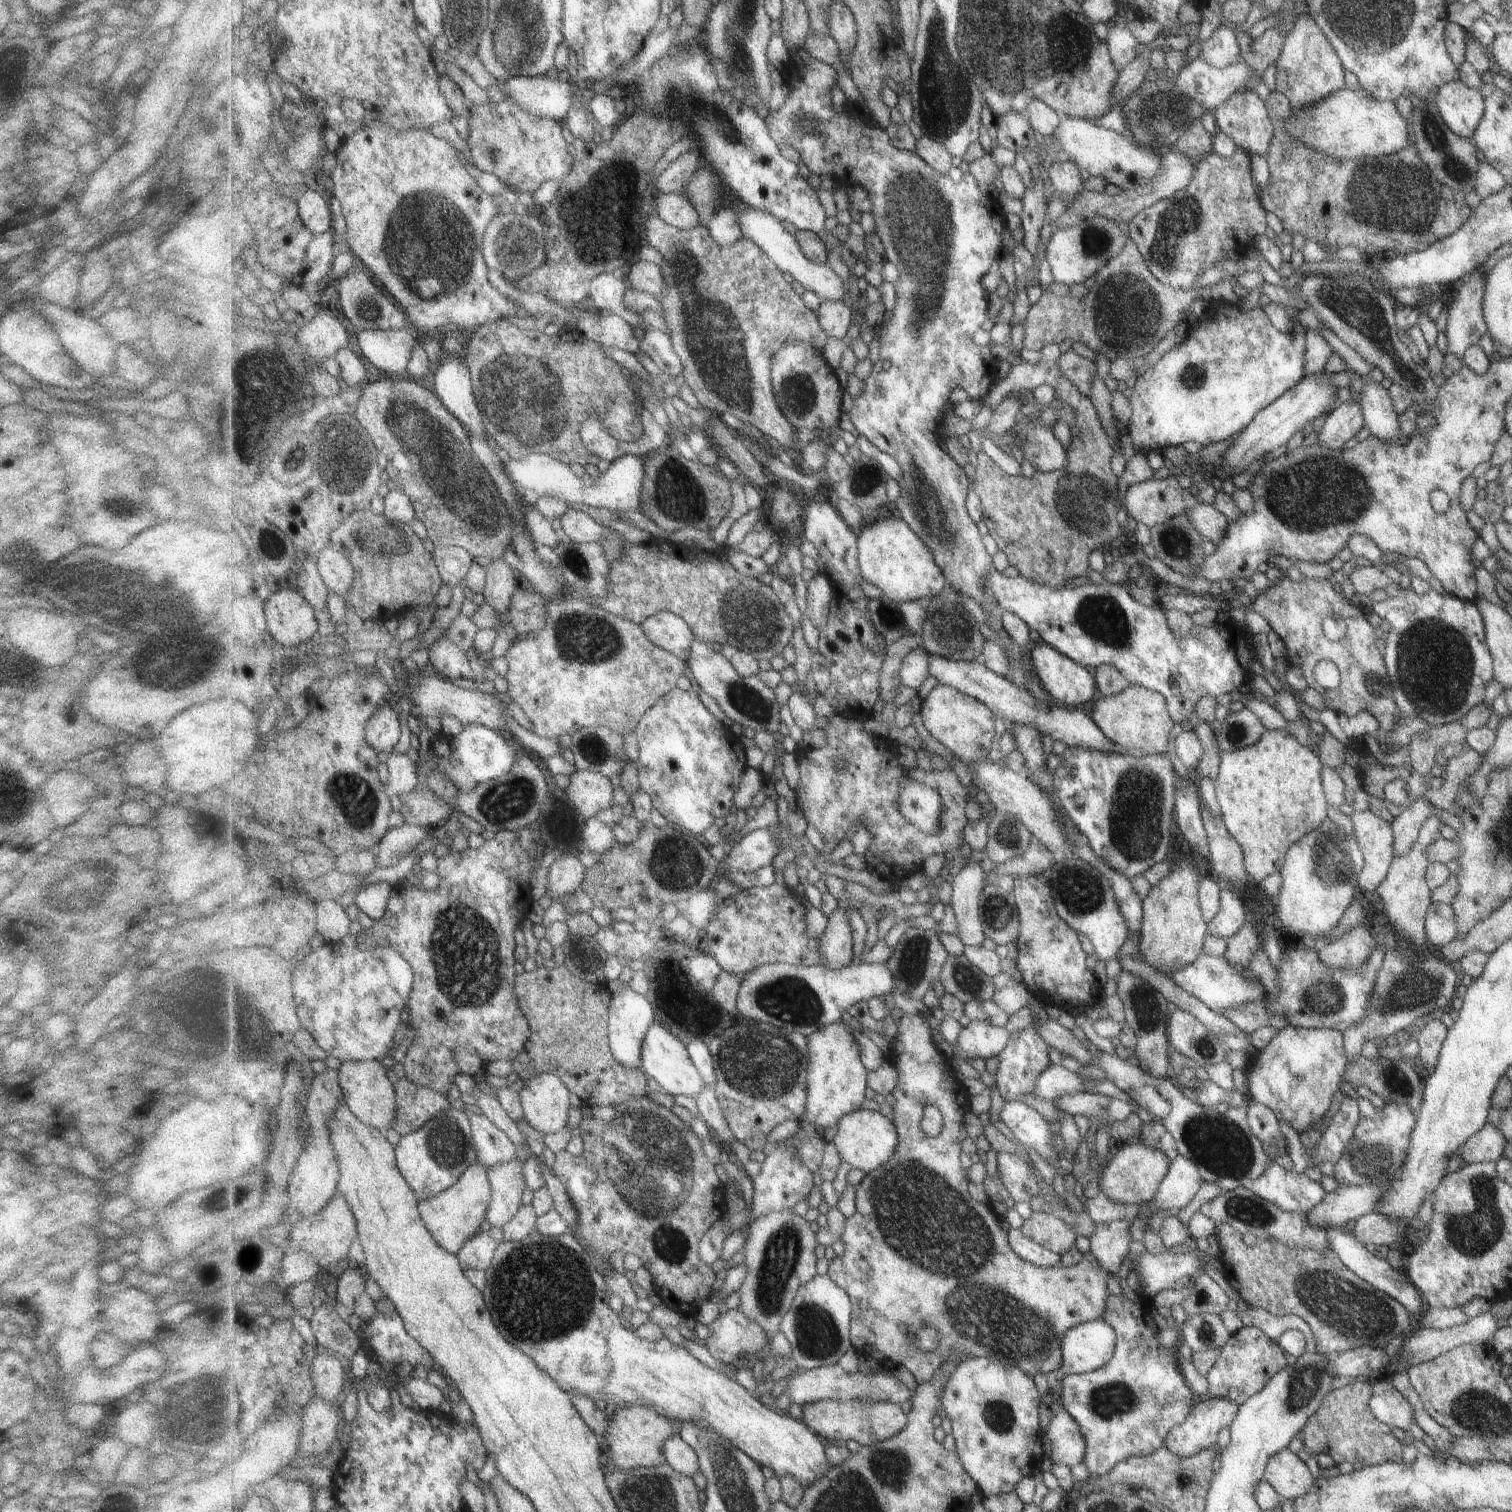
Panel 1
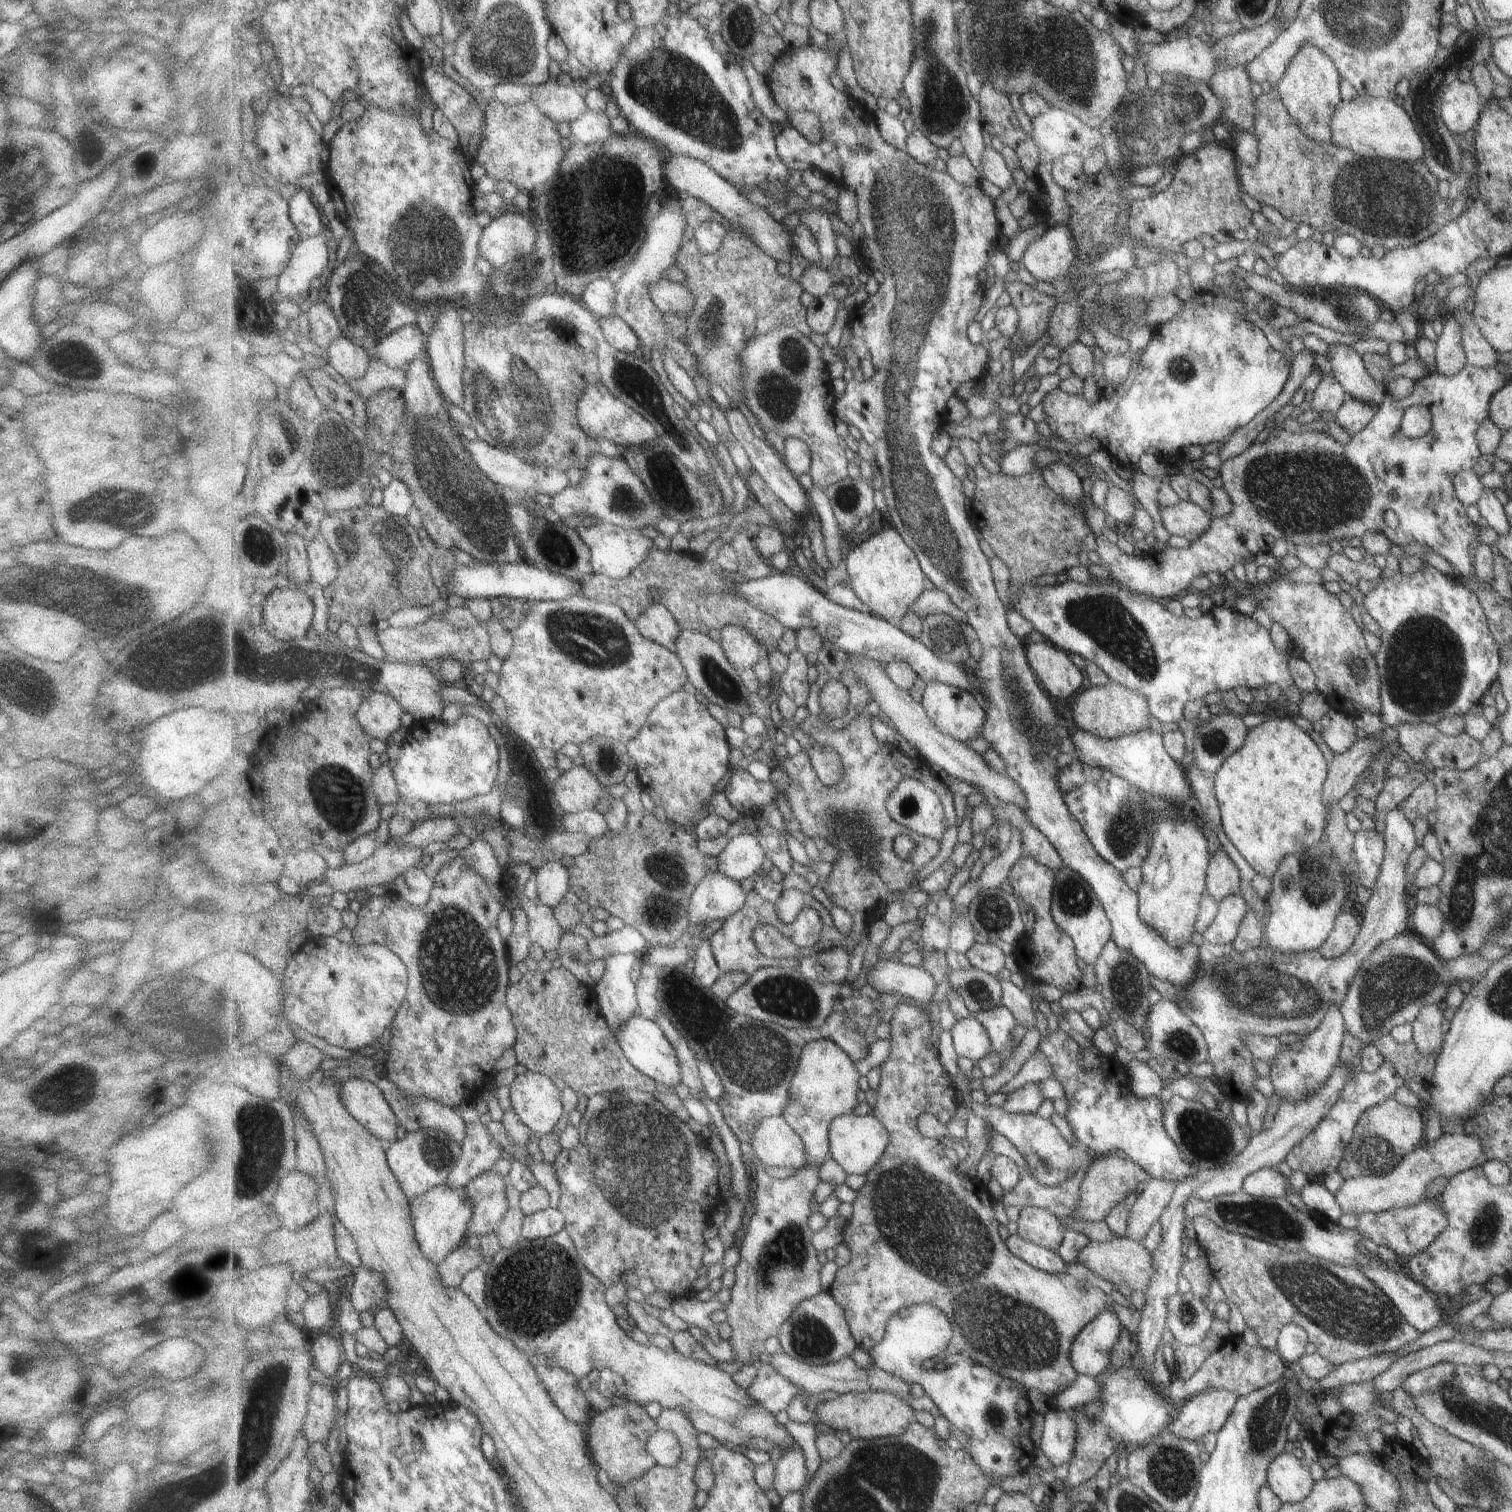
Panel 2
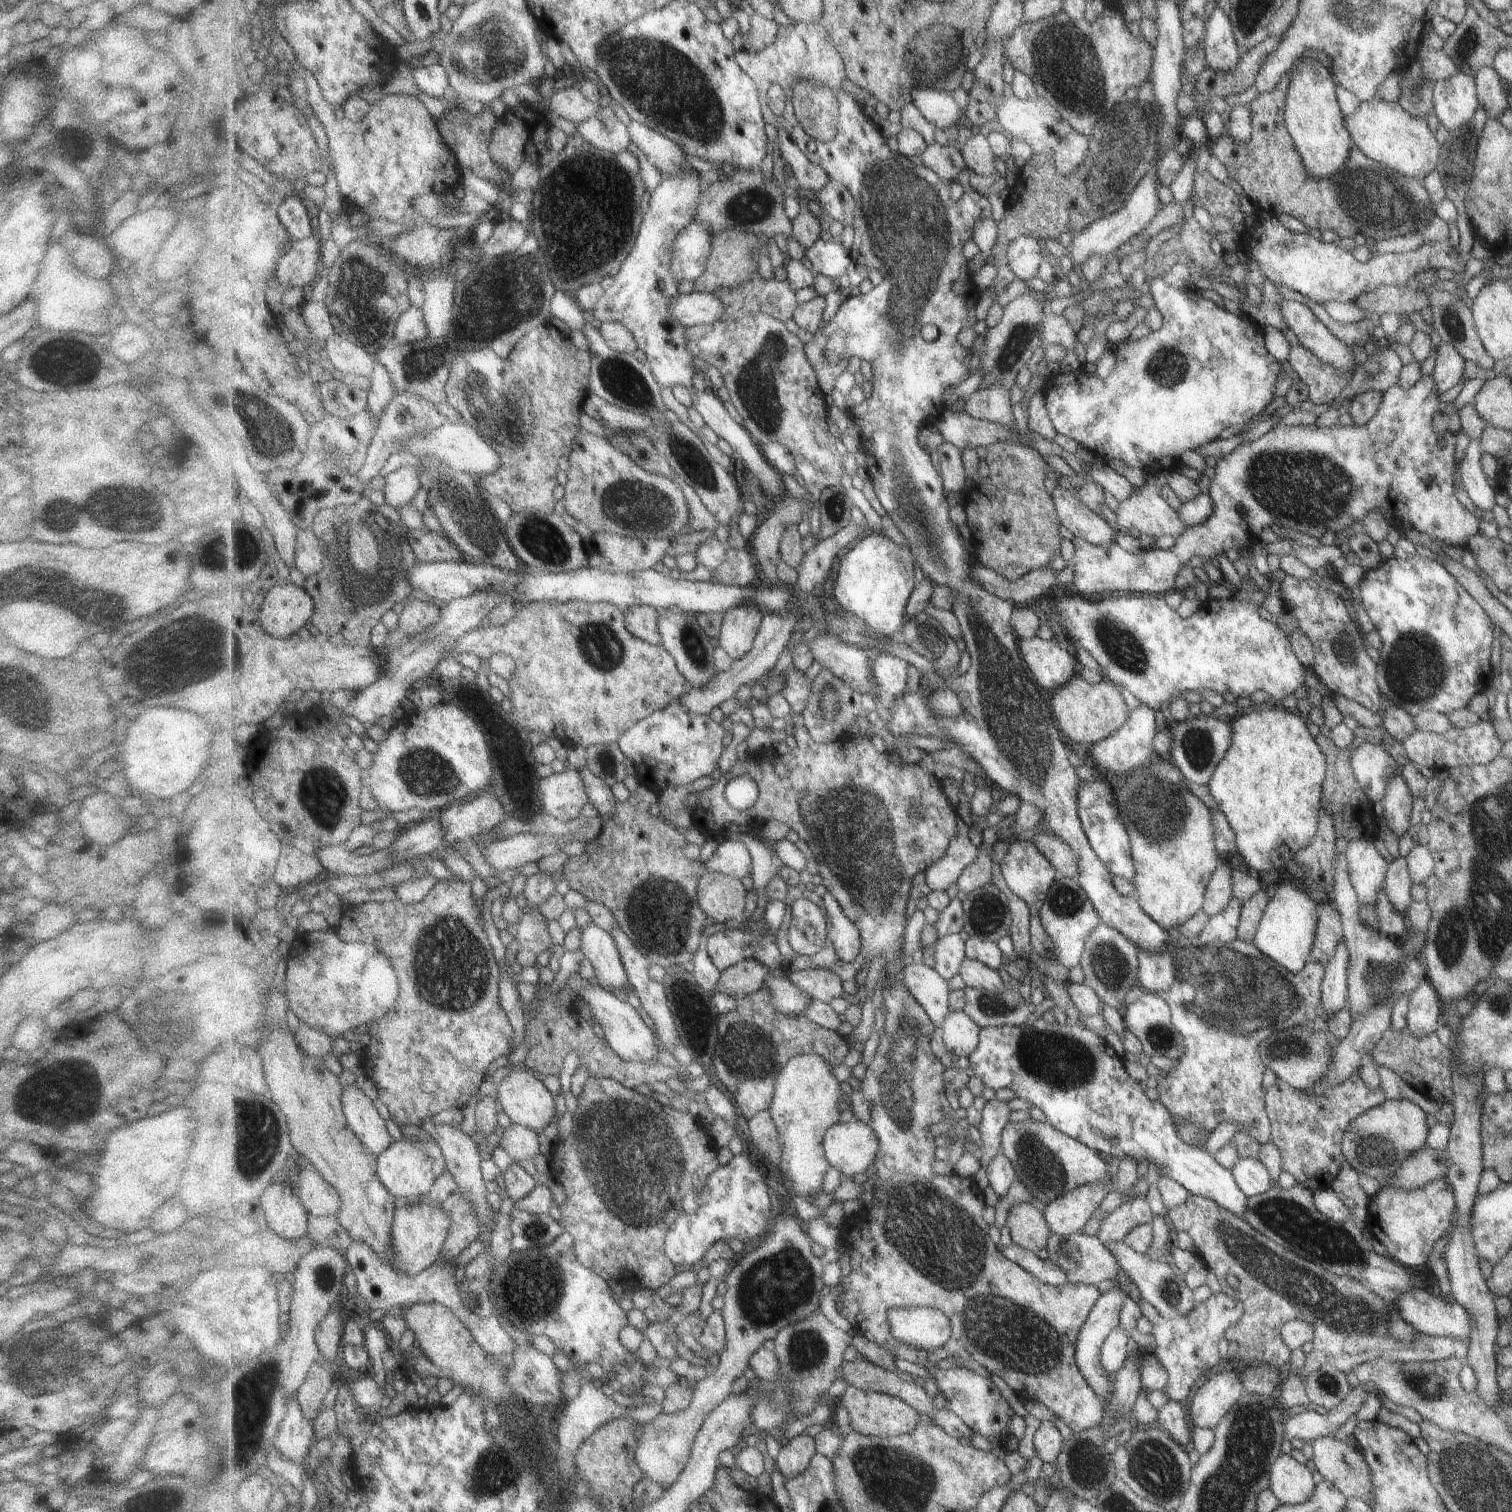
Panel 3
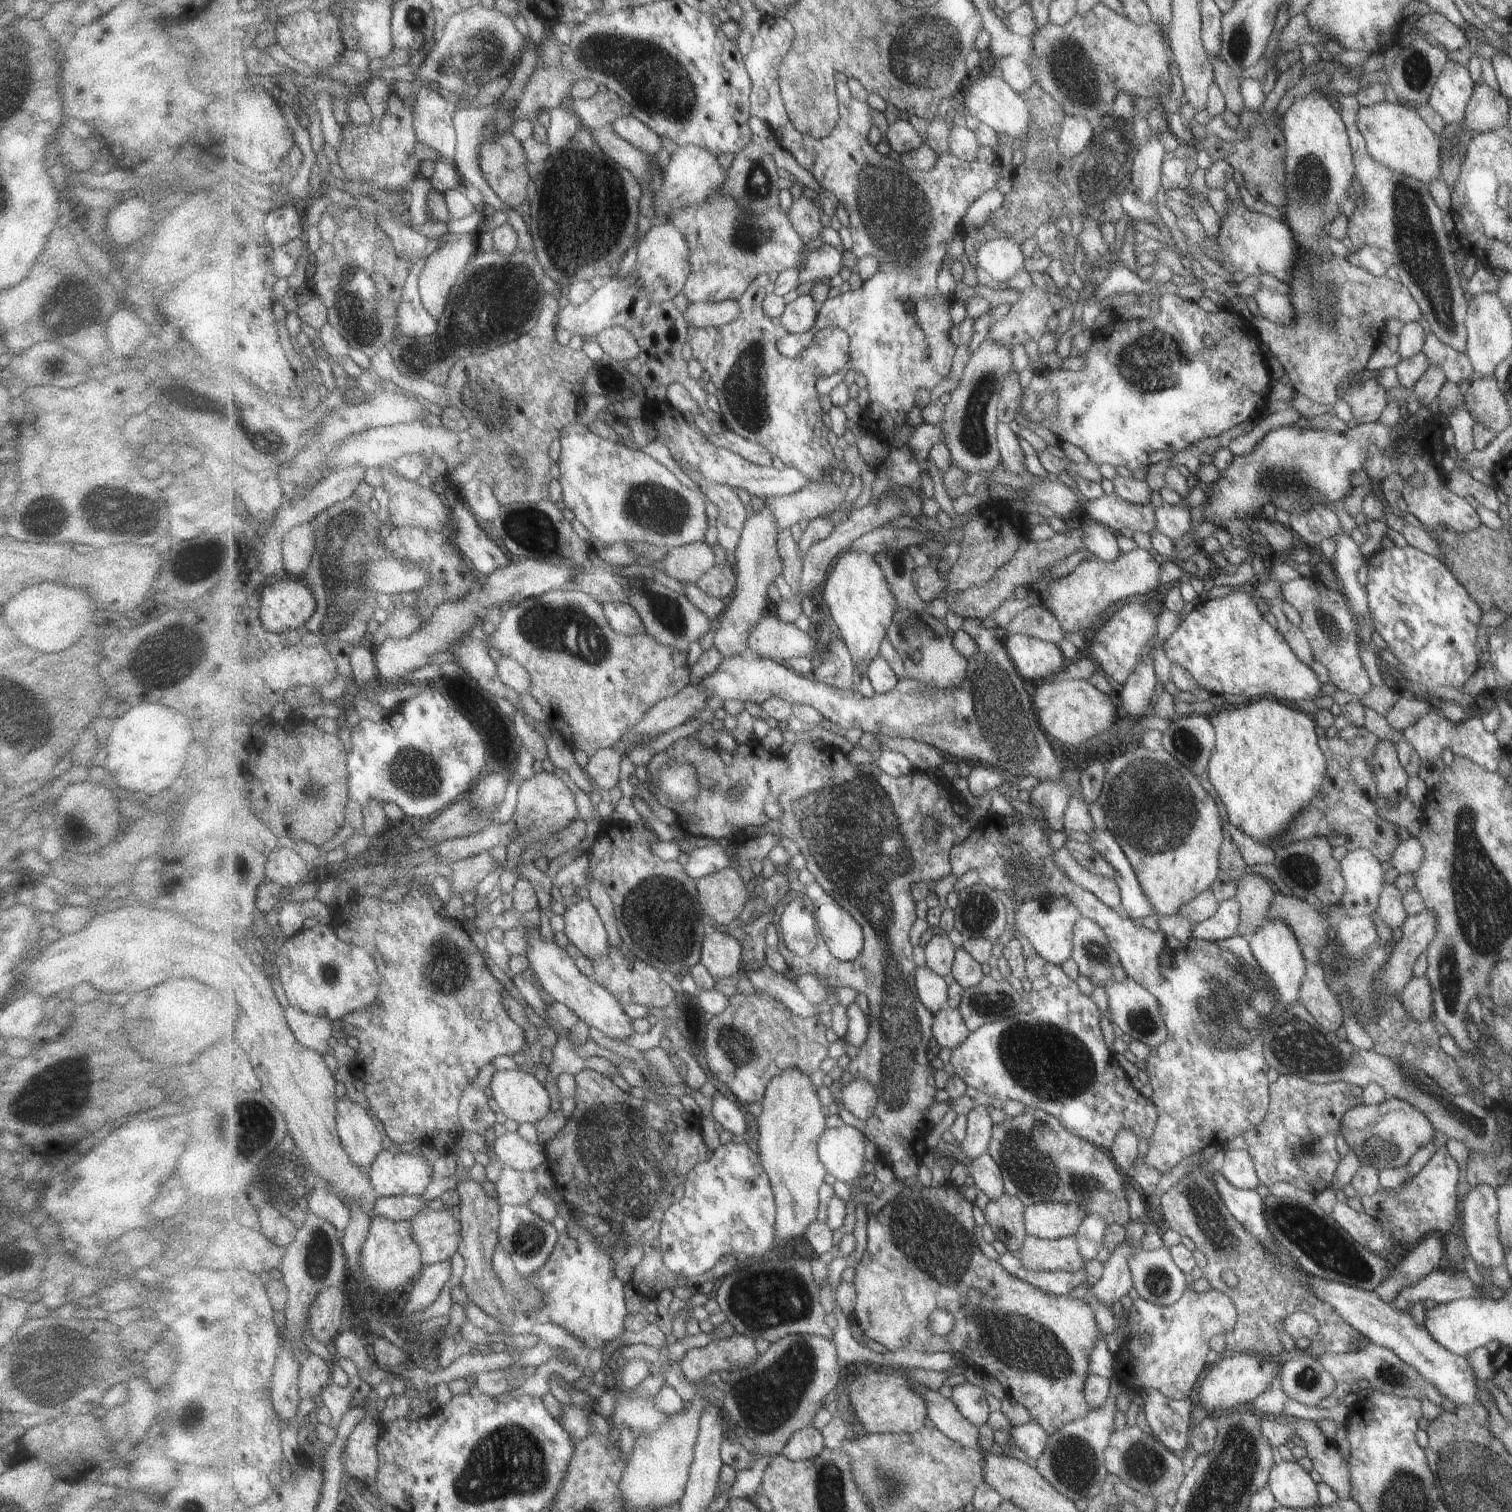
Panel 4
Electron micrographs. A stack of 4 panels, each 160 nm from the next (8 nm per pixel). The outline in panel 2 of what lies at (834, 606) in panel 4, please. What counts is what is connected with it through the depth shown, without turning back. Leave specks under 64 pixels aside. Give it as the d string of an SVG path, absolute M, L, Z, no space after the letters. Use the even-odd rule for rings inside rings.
M890 526L879 530L866 541L847 552L845 556L848 586L863 602L864 608L888 621L898 623L911 609L911 605L925 592L925 582L928 576L916 552L906 543L904 536Z

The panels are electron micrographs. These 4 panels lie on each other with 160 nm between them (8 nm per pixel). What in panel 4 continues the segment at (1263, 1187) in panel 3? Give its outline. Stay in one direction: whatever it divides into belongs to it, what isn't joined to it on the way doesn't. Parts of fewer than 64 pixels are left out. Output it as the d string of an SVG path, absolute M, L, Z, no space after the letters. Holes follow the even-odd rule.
M1228 1150L1218 1173L1236 1189L1255 1189L1260 1183L1246 1150Z

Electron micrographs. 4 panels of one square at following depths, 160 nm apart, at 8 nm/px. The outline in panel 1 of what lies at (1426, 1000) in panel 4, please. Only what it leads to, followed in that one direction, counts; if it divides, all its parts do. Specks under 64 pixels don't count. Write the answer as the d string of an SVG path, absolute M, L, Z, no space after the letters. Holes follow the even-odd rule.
M1432 1019L1419 1029L1419 1034L1416 1034L1418 1044L1417 1058L1426 1071L1427 1076L1433 1072L1439 1049L1447 1031L1440 1020Z

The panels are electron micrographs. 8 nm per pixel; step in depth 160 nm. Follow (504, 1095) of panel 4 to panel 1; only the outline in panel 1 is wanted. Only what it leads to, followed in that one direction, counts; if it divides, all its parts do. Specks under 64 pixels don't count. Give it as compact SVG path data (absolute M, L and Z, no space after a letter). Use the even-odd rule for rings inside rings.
M542 1073L526 1081L519 1093L524 1118L533 1129L555 1134L567 1126L571 1091L562 1078L553 1073Z

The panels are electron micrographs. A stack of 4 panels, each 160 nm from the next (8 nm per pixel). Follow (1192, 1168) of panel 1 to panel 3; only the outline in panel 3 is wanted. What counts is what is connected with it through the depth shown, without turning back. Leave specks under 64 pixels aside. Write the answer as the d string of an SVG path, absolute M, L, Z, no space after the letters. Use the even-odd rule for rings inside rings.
M1145 1195L1134 1196L1102 1220L1096 1235L1110 1248L1114 1242L1123 1241L1134 1226L1149 1223L1153 1217Z

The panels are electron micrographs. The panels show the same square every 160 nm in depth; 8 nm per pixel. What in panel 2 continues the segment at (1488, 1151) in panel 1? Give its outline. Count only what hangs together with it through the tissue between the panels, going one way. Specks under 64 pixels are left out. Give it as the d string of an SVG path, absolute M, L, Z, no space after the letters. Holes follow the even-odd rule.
M1462 1130L1450 1135L1441 1134L1431 1146L1422 1142L1402 1156L1402 1159L1388 1173L1342 1179L1339 1188L1333 1193L1335 1204L1342 1214L1349 1213L1355 1216L1376 1213L1393 1207L1413 1206L1423 1198L1425 1185L1437 1176L1448 1179L1462 1170L1482 1166L1486 1156L1481 1144L1480 1138L1465 1134Z

